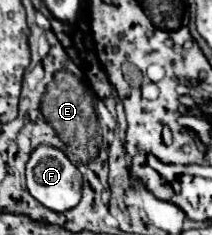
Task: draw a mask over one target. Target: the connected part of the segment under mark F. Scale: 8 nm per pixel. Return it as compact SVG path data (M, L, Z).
M38 146L28 164L26 164L26 184L28 192L48 210L66 212L80 202L82 192L82 174L80 170L66 158L66 154L54 146Z

